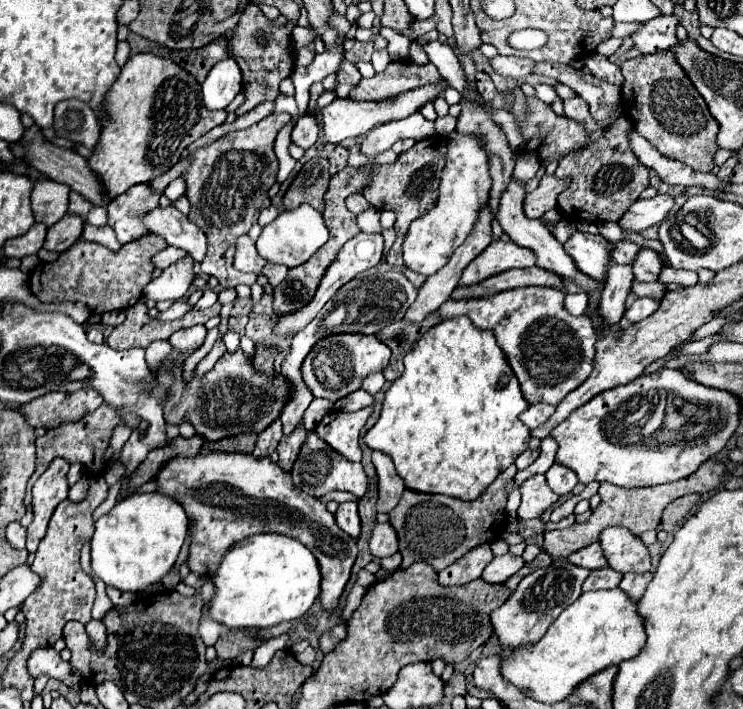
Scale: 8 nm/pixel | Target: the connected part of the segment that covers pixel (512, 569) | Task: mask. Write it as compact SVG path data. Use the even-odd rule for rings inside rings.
M504 554L504 556L494 556L492 562L484 568L482 580L488 584L504 584L512 574L516 574L524 566L524 560L520 556Z

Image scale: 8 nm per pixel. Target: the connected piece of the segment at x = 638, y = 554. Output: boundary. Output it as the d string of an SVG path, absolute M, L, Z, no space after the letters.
M606 528L600 534L600 546L604 548L608 566L620 574L644 574L650 570L648 548L626 528Z

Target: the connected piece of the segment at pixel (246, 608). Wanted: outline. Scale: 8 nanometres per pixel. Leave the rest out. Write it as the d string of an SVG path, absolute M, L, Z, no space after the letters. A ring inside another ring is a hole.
M254 534L232 546L210 578L214 596L208 616L228 628L268 628L302 618L320 594L320 568L314 554L296 538Z

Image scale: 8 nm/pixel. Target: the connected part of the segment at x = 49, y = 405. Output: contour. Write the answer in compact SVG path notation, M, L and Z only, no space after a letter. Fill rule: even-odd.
M80 388L78 392L50 392L32 402L12 406L24 414L26 422L32 428L56 428L60 424L76 422L88 412L96 410L102 402L102 396L94 388Z

